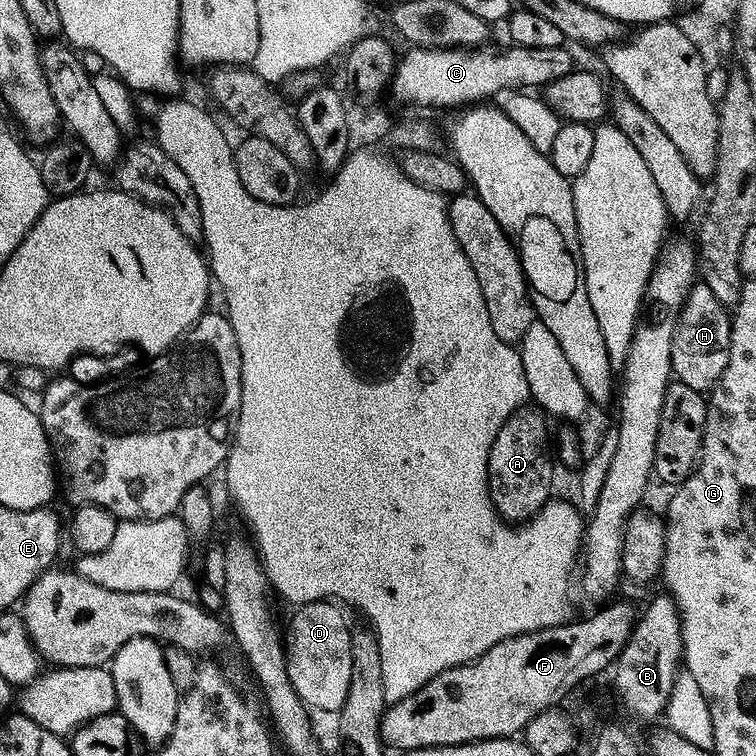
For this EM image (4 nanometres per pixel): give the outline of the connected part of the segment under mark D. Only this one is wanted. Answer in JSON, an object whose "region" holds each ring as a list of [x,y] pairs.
{"region":[[[315,600],[299,605],[286,628],[284,657],[290,682],[309,709],[320,712],[339,713],[350,690],[350,642],[353,629],[343,616],[341,605],[326,600]]]}

